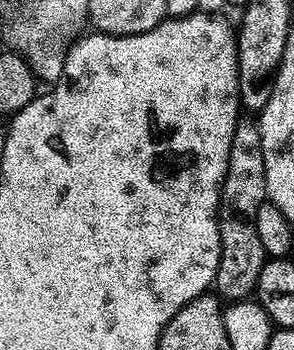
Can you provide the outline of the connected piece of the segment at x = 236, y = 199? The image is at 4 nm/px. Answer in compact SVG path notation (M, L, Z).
M238 119L237 129L231 138L229 165L221 183L221 207L217 213L221 253L215 288L229 302L243 300L256 293L259 270L263 270L267 259L259 242L259 230L255 230L255 214L259 214L259 206L267 200L263 142L258 121L245 119Z

